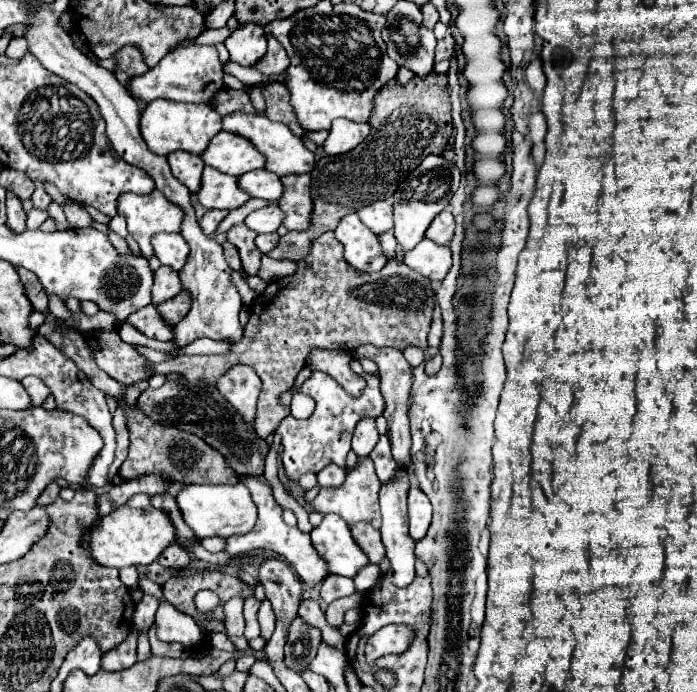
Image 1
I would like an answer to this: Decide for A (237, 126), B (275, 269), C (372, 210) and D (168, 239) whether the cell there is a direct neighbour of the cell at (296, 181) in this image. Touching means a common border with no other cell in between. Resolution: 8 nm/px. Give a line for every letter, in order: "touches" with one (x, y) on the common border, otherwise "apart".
A: touches (295, 173)
B: apart
C: apart
D: apart

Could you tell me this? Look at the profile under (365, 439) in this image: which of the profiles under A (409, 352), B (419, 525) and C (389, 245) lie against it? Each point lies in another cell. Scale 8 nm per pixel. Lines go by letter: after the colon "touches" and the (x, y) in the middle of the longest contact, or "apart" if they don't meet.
A: apart
B: apart
C: apart

